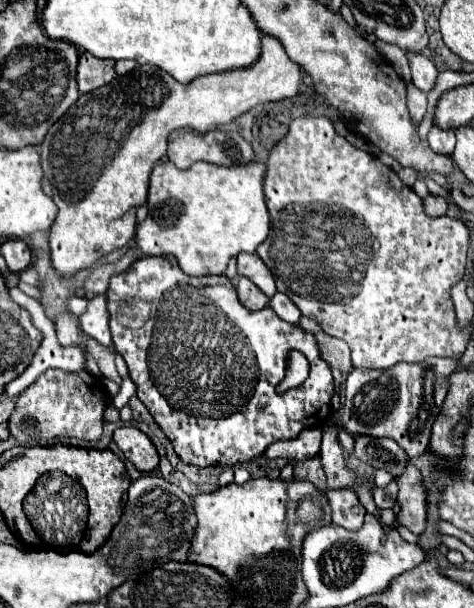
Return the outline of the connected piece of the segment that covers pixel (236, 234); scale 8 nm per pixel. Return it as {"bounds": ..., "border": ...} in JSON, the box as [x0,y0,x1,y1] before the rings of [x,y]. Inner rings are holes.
{"bounds":[136,161,270,277],"border":[[[170,161],[166,163],[158,163],[152,173],[150,173],[150,187],[148,187],[148,217],[138,223],[136,227],[136,245],[144,255],[174,255],[178,259],[180,269],[186,275],[194,275],[194,277],[202,277],[202,275],[222,275],[226,271],[228,259],[236,257],[238,253],[246,251],[246,253],[254,253],[256,247],[266,239],[268,231],[270,231],[270,219],[268,219],[268,209],[266,209],[266,201],[264,201],[264,181],[266,175],[266,165],[264,163],[248,163],[248,165],[240,165],[240,167],[220,167],[220,165],[212,165],[212,163],[194,163],[190,169],[180,171],[178,167],[174,167]]]}

